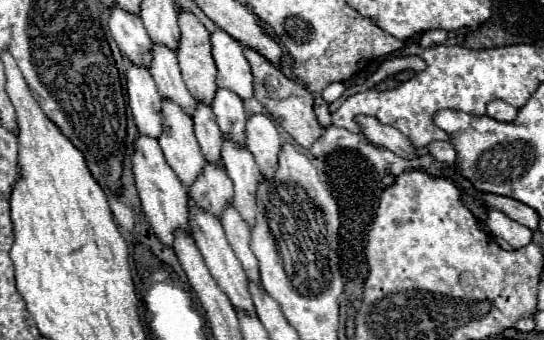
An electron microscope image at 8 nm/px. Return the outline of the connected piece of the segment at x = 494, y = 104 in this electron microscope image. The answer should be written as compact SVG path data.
M492 100L488 104L488 110L486 114L494 120L500 120L500 122L512 122L518 114L518 110L514 106L510 106L508 102L502 102L502 100Z

